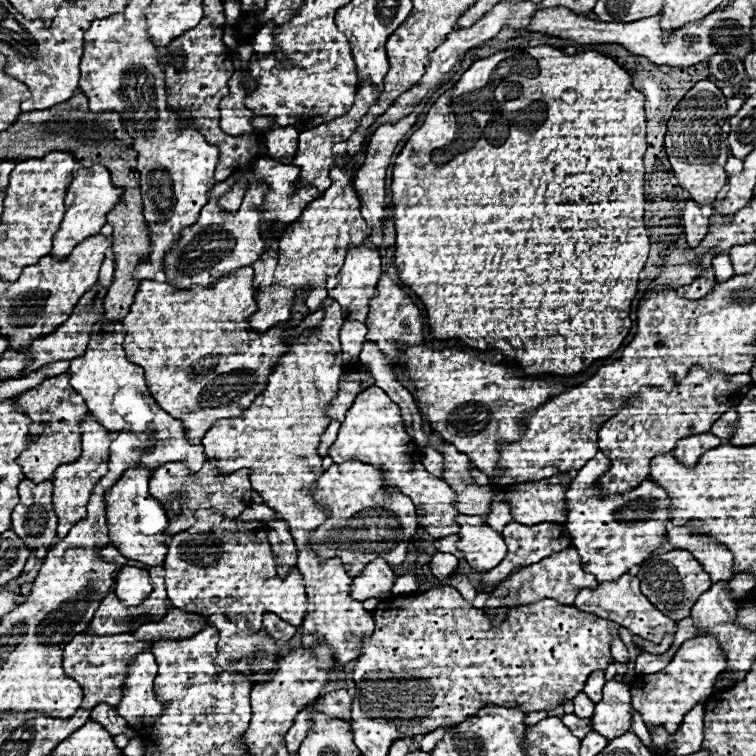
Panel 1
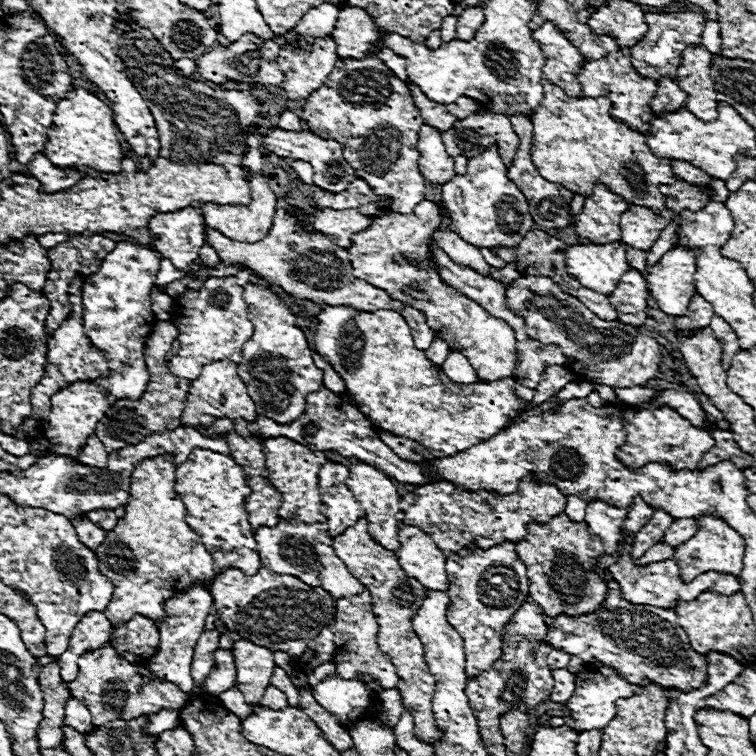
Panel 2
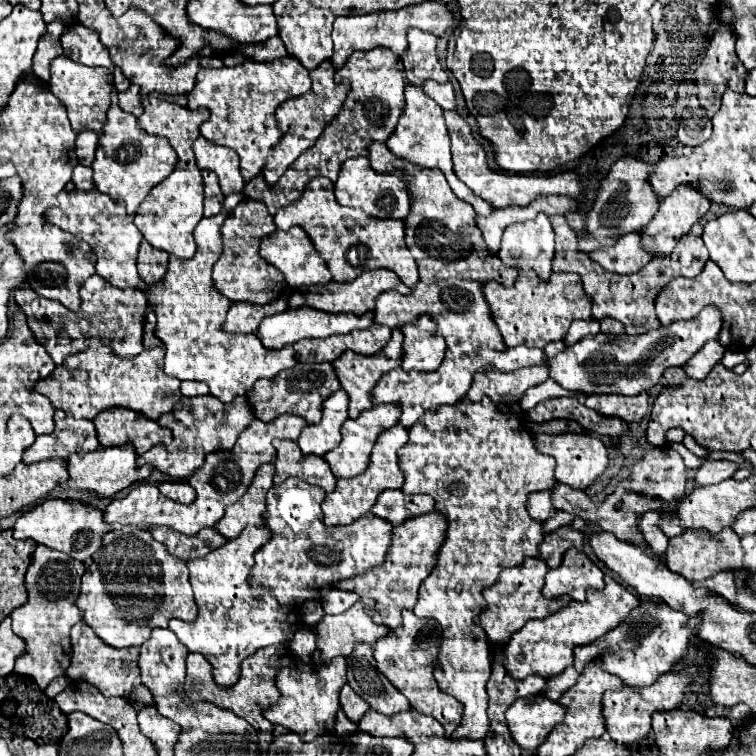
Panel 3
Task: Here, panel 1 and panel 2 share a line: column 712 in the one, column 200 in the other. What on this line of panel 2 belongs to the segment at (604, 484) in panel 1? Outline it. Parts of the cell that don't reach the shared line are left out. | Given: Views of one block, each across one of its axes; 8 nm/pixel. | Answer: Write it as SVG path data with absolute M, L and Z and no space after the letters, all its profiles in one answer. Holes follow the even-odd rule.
M220 360L214 364L204 366L204 370L200 372L200 378L194 378L190 382L188 388L188 396L186 396L186 408L182 414L182 424L184 426L210 426L216 418L244 418L246 422L256 422L256 404L254 400L248 396L246 384L242 382L242 378L236 374L236 364L228 362L228 360Z

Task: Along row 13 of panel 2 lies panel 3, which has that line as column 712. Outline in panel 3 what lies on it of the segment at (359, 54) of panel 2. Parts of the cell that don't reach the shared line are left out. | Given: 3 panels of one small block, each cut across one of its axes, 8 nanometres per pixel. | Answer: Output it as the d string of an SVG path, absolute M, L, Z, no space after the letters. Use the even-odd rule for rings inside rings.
M708 340L708 344L704 344L704 348L684 364L684 370L688 372L688 376L702 380L704 376L708 376L712 366L722 360L722 356L724 356L724 348L720 348L720 342Z

